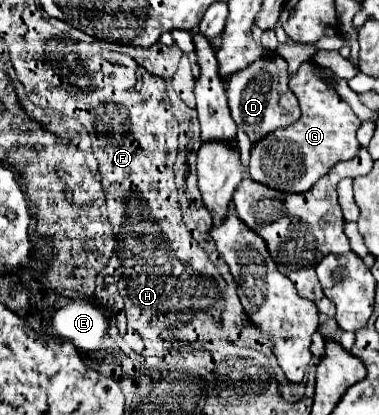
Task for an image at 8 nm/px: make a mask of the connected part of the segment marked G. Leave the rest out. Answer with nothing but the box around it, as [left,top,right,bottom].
[251,63,361,193]

